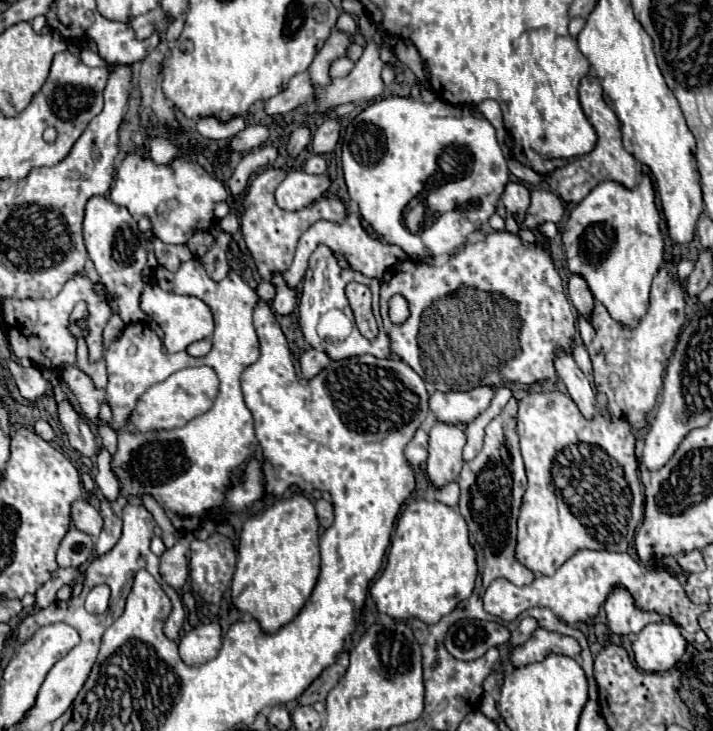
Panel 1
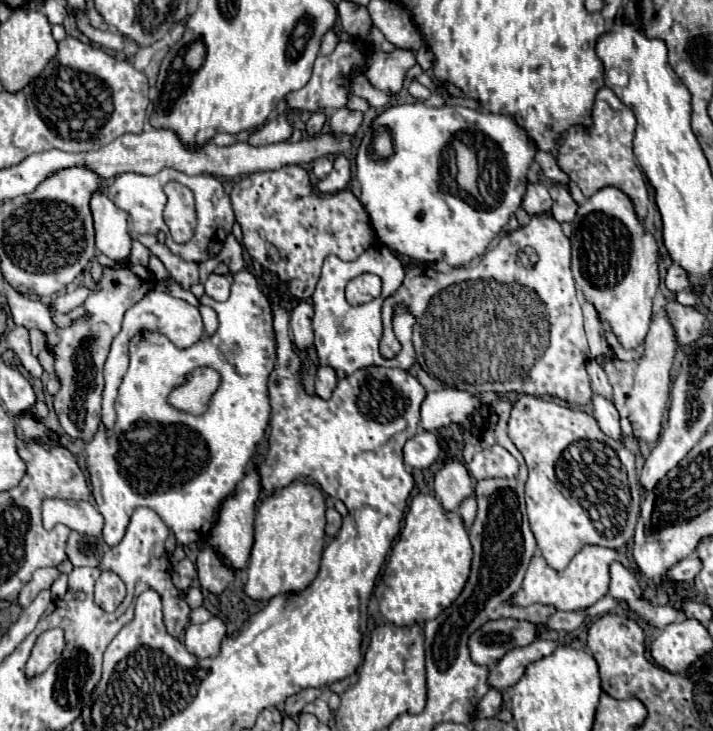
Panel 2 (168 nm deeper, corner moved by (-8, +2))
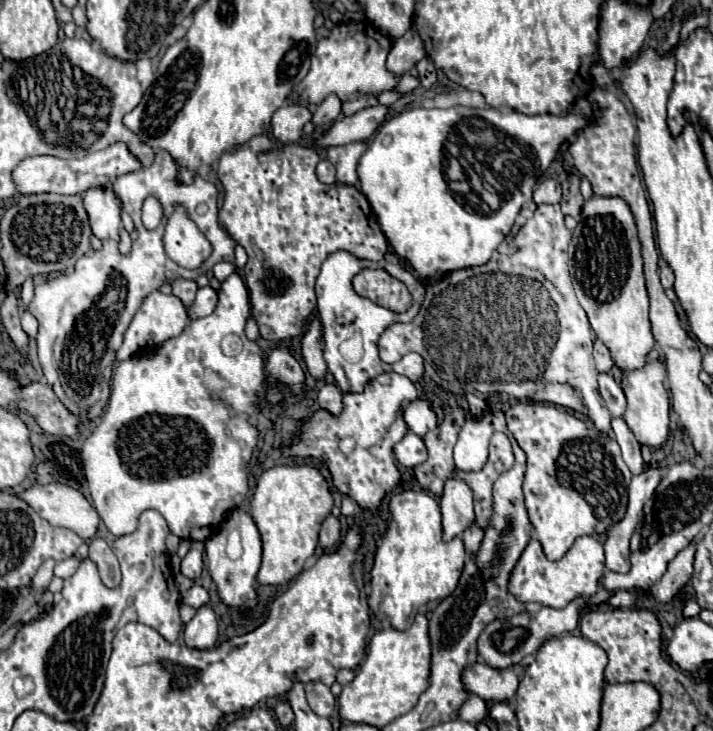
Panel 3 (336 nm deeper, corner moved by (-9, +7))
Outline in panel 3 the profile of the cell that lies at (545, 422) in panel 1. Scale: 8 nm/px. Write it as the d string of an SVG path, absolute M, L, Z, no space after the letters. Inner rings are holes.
M540 402L514 404L506 422L526 452L526 510L548 560L560 560L578 536L604 538L608 526L624 518L632 474L614 438L562 408Z

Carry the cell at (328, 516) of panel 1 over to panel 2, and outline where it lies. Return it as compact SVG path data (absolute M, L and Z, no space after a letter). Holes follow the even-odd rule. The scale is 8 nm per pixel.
M327 509L327 529L325 529L325 533L329 537L333 537L339 531L339 527L341 527L341 515L335 509Z

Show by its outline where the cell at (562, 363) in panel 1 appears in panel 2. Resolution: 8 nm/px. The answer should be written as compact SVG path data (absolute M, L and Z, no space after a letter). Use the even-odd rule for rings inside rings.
M593 393L591 397L591 407L593 407L593 417L597 419L599 423L599 429L613 437L613 439L623 439L621 435L621 429L619 429L619 413L615 409L615 405L609 401L609 399L603 399L603 395L599 393Z

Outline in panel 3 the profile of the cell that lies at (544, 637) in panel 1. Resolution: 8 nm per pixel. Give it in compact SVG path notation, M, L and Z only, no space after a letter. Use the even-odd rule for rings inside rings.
M472 664L462 670L464 690L468 694L480 696L486 702L510 700L518 690L518 670L520 666L510 666L506 670L494 670L488 664Z

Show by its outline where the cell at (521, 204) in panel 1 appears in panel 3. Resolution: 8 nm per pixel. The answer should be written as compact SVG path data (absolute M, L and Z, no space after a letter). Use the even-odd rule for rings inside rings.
M546 178L534 190L534 202L536 204L558 204L560 198L562 198L562 186L554 178Z

